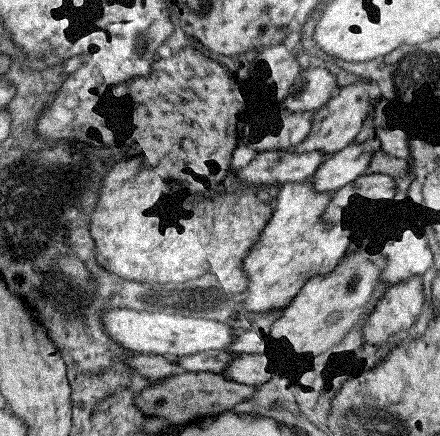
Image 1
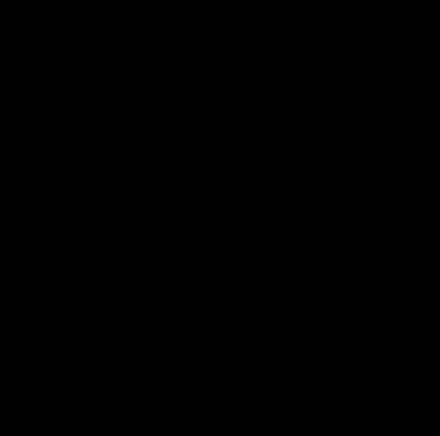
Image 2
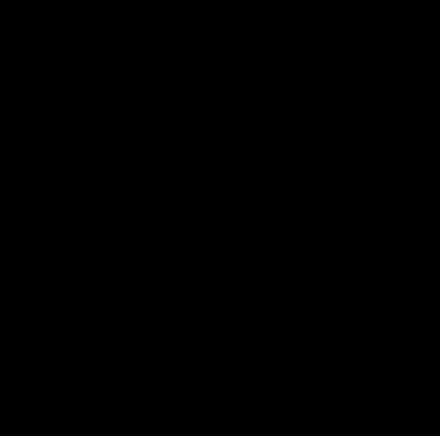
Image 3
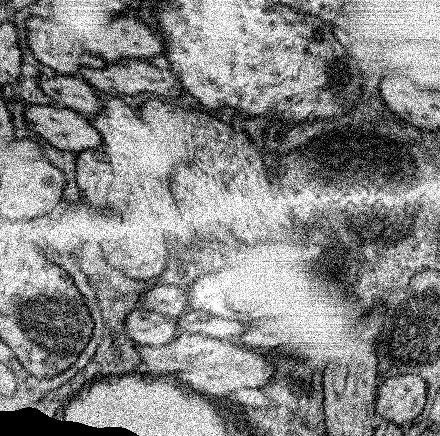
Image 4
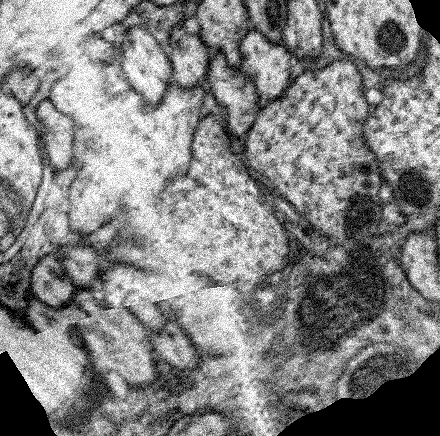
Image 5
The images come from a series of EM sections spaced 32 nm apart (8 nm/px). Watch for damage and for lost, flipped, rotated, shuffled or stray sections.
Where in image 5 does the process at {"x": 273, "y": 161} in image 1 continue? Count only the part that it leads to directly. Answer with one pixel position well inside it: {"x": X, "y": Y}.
{"x": 235, "y": 94}

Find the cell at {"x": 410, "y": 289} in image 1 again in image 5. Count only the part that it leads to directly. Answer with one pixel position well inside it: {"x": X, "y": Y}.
{"x": 58, "y": 136}

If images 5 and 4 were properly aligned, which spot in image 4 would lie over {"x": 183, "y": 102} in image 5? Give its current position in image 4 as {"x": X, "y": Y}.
{"x": 118, "y": 123}

